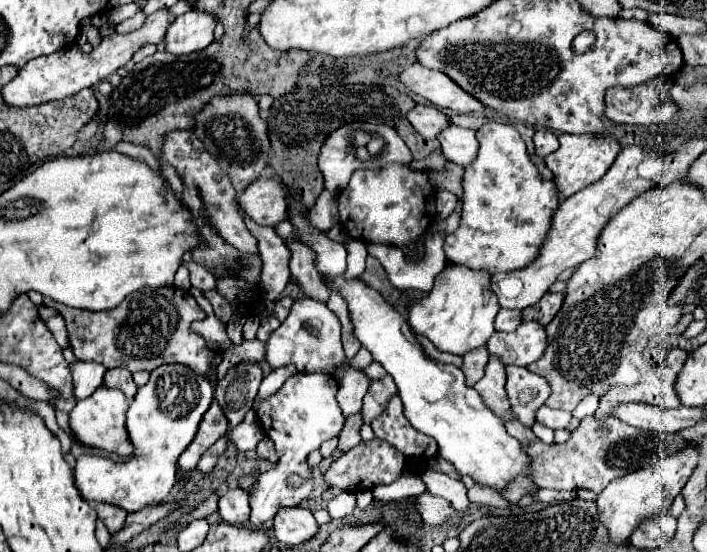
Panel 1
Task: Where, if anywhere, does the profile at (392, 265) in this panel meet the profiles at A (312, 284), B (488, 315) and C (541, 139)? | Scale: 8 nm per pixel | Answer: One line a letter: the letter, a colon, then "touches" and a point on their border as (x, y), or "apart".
A: apart
B: touches (436, 276)
C: apart

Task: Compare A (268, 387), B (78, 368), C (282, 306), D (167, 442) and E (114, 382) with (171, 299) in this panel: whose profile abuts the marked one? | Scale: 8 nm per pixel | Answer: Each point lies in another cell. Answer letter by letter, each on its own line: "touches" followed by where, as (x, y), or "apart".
A: apart
B: touches (93, 361)
C: apart
D: touches (177, 363)
E: touches (120, 366)

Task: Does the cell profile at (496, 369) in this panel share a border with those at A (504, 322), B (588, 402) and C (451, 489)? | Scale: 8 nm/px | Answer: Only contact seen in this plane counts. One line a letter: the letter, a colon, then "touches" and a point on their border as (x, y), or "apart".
A: apart
B: apart
C: apart

